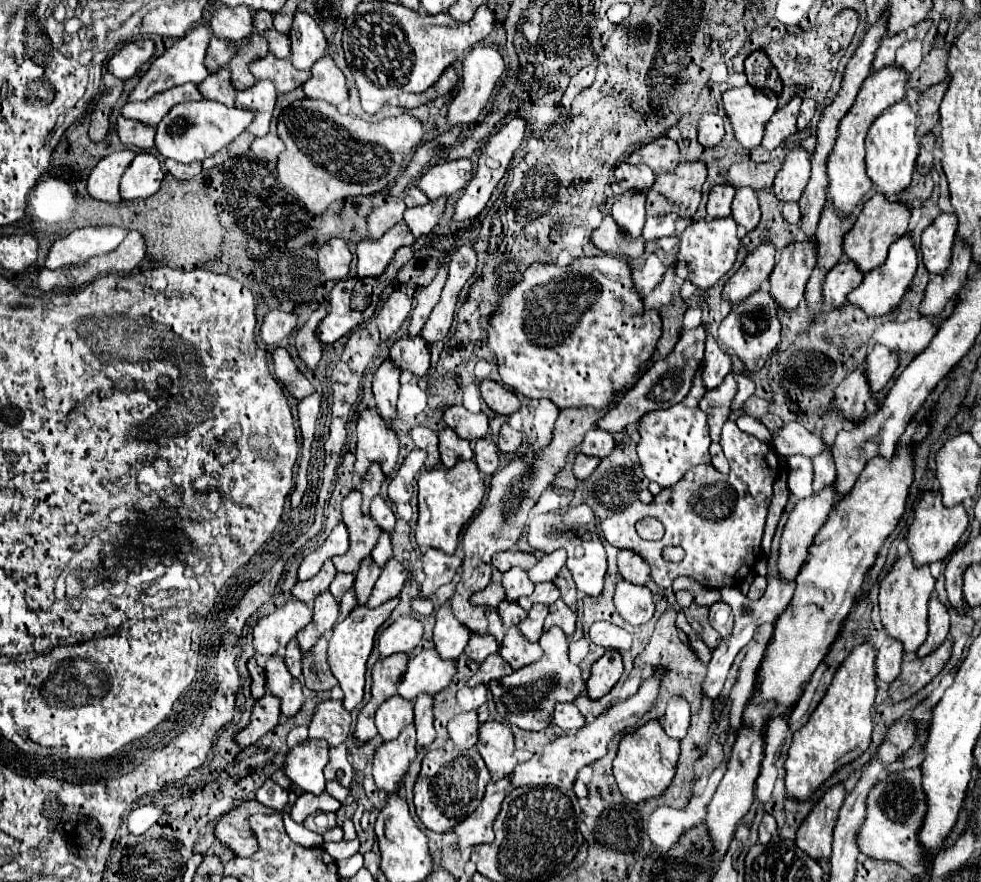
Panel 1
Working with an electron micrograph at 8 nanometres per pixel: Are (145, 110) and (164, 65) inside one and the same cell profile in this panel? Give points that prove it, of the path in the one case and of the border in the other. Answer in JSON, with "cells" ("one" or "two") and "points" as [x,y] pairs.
{"cells":"two","points":[[129,100],[145,101],[158,93],[162,93],[162,91],[167,91],[178,85],[185,85],[186,83],[198,84]]}

